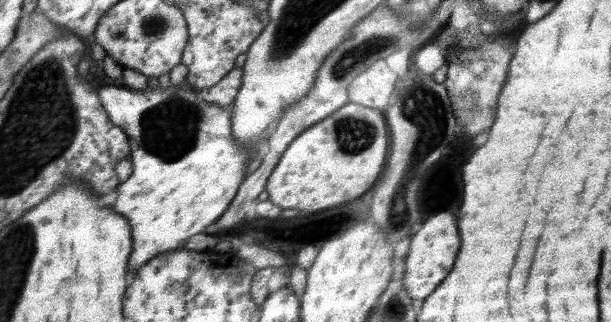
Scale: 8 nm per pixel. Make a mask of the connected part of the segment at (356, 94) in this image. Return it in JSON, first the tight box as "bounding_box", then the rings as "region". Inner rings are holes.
{"bounding_box":[349,60,398,111],"region":[[[385,60],[376,61],[353,78],[349,101],[383,111],[387,108],[398,78],[397,73],[387,66]]]}

